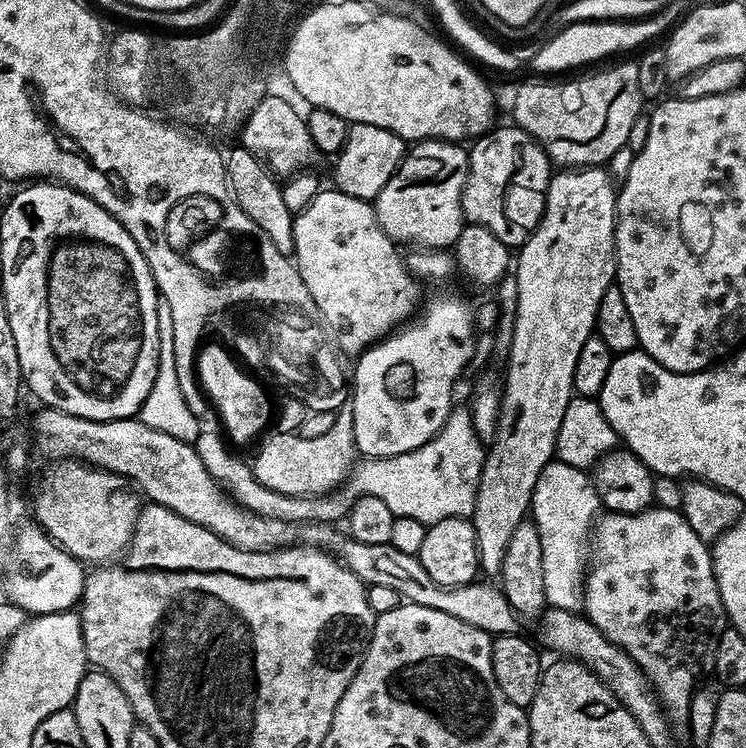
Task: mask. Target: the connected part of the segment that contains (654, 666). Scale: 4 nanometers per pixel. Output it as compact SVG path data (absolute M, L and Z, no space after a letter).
M653 506L634 514L608 512L601 515L590 537L590 567L584 577L582 591L583 615L591 624L598 626L614 646L626 650L626 654L638 662L668 719L672 722L687 721L700 675L713 671L718 638L722 638L729 622L718 594L709 545L690 530L690 522L686 522L684 513L674 508Z

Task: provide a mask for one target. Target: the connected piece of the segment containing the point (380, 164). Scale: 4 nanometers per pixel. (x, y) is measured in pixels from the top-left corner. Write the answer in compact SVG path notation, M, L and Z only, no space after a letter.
M352 124L343 144L335 153L332 164L332 180L335 191L359 200L375 201L377 194L390 182L404 159L406 141L398 134L373 124Z

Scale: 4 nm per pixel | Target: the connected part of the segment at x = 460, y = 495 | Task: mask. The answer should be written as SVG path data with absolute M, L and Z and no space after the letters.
M453 407L448 420L430 442L406 454L383 458L364 458L353 463L352 471L342 487L327 496L287 496L262 486L247 459L235 456L219 431L201 430L196 435L194 447L202 466L206 466L216 483L246 510L262 518L274 518L287 524L303 525L305 522L336 522L347 513L358 496L382 498L395 516L414 518L424 525L437 524L446 518L471 517L476 501L476 485L484 469L485 445L472 429L472 414L467 407Z

